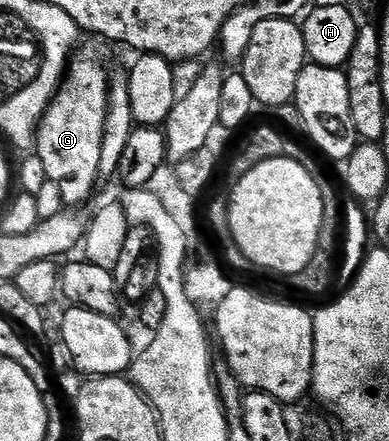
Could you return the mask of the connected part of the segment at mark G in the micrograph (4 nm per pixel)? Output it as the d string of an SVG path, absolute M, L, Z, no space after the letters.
M98 60L74 62L69 65L68 75L61 81L56 99L51 101L36 132L36 152L44 162L46 179L60 186L62 202L66 206L80 206L76 204L84 203L98 180L98 171L102 168L102 151L106 148L106 115L110 112L110 76L105 66Z

